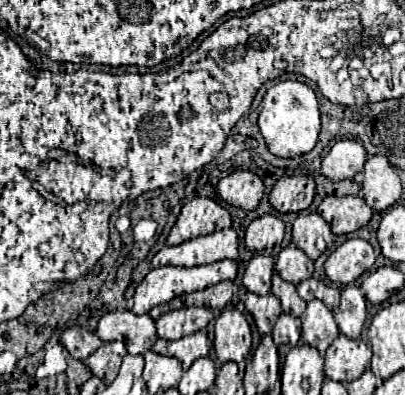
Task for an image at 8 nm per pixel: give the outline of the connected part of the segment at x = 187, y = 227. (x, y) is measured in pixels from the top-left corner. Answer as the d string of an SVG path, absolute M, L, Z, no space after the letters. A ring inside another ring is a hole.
M195 197L193 201L183 205L181 215L177 217L167 237L167 245L179 245L193 237L219 231L223 227L231 227L229 211L213 199Z

